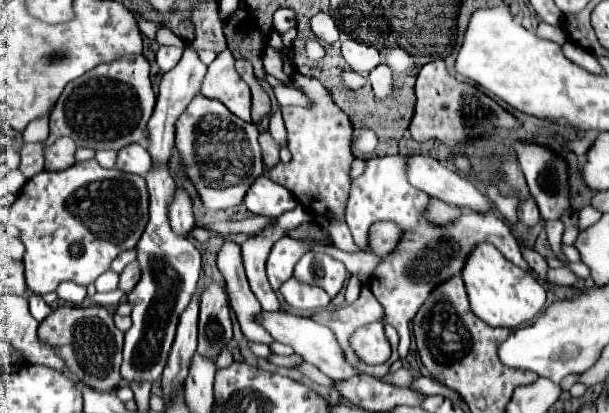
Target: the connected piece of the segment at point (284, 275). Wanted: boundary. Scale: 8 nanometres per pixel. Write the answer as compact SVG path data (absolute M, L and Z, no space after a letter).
M290 236L280 238L268 256L266 262L266 274L270 280L270 286L274 292L280 290L280 286L292 276L294 264L308 252L308 246L302 240L294 240Z

